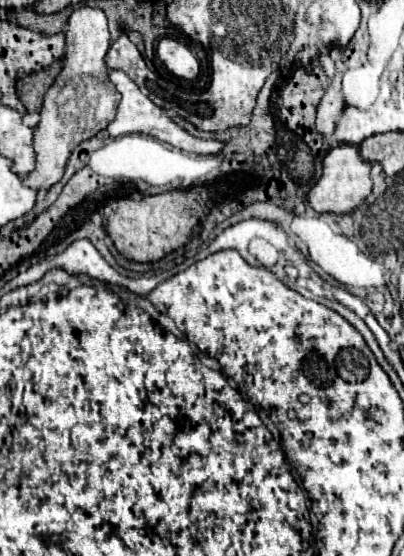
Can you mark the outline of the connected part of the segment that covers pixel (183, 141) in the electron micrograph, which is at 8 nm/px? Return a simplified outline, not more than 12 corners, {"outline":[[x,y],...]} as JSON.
{"outline":[[120,70],[110,80],[122,94],[110,136],[152,134],[192,154],[218,154],[220,140],[182,130]]}

